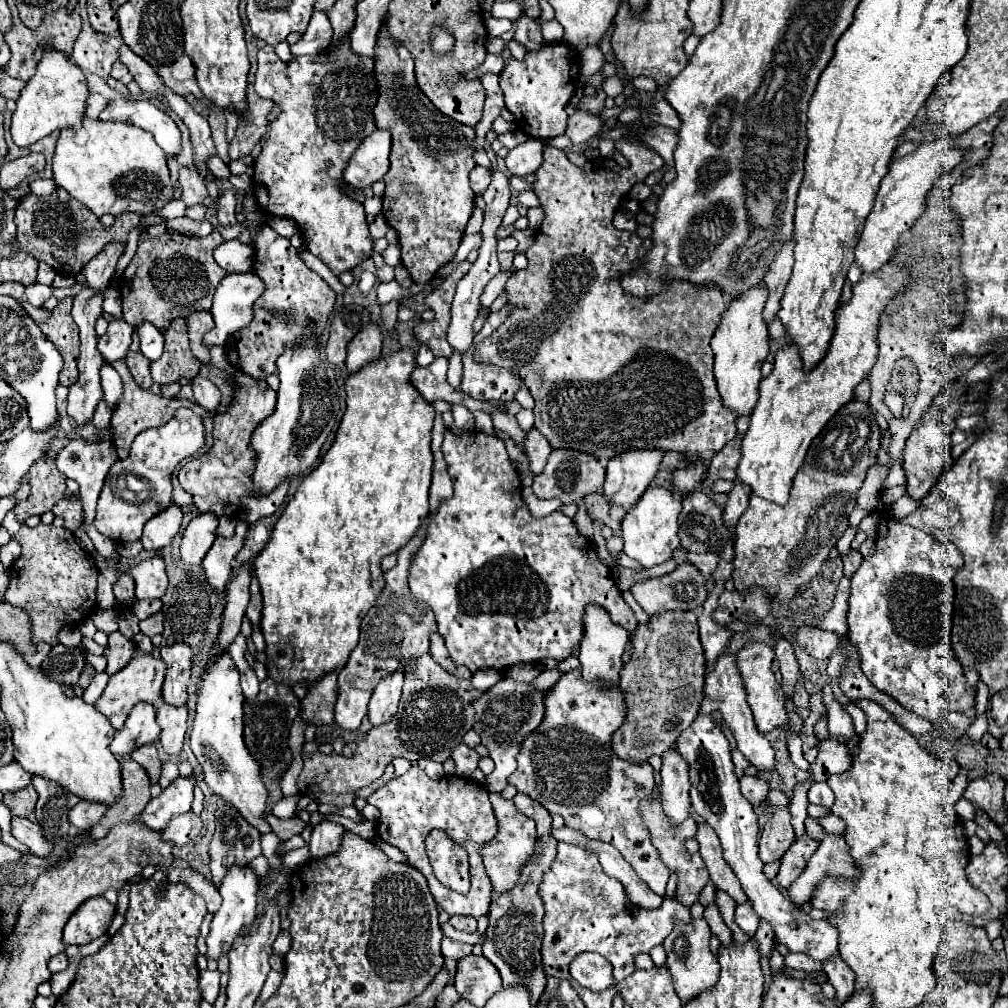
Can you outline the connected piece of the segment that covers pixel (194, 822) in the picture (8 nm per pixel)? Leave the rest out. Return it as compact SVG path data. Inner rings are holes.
M188 811L178 817L172 817L172 821L164 829L162 837L166 841L172 841L174 845L186 845L200 833L200 829L202 829L202 819L196 813Z

